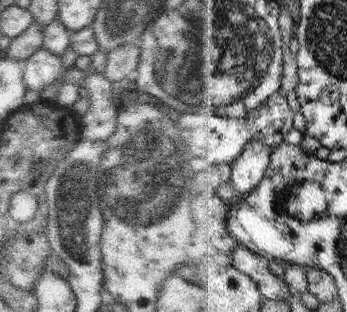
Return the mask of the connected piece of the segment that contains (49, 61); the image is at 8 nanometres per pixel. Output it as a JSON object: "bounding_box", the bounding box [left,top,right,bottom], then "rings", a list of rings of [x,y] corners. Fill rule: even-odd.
{"bounding_box":[23,49,63,92],"rings":[[[37,49],[23,62],[23,83],[29,91],[42,92],[55,82],[63,73],[61,57],[55,56],[49,49]]]}

